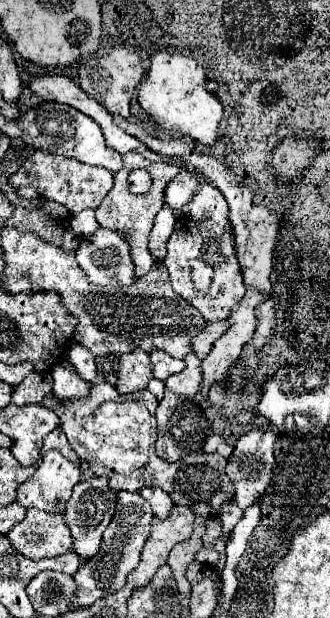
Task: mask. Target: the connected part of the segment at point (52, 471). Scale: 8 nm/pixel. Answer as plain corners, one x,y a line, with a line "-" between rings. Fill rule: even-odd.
47,451
39,469
19,485
17,503
63,515
65,503
69,501
79,475
81,473
75,463
65,459
59,451

